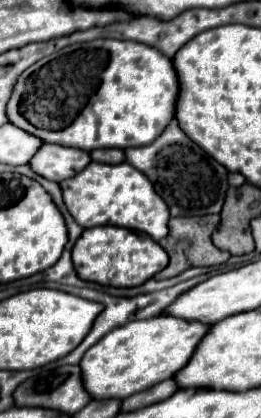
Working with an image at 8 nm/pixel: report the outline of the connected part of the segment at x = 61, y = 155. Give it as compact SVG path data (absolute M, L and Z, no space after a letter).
M45 143L29 161L31 169L37 175L57 183L77 175L89 163L91 163L89 153L81 149L69 149L63 145L49 145L49 143Z

